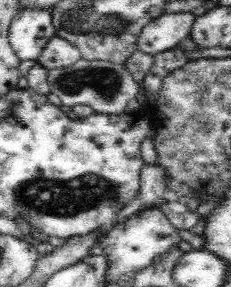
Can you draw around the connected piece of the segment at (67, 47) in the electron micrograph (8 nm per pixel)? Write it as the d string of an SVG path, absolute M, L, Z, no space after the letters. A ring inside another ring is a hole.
M52 36L43 47L37 62L47 70L70 67L81 59L80 50L60 36Z

